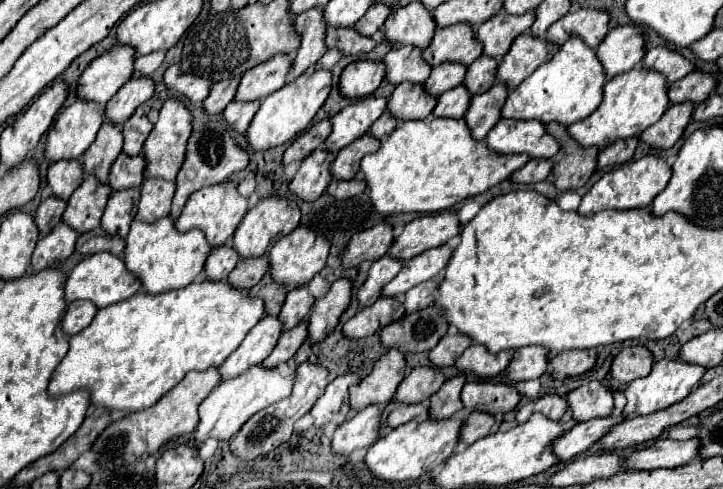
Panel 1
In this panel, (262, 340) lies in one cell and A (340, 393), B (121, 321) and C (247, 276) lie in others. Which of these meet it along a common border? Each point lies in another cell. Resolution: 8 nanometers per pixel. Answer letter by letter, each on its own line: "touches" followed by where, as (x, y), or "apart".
A: apart
B: touches (242, 340)
C: apart

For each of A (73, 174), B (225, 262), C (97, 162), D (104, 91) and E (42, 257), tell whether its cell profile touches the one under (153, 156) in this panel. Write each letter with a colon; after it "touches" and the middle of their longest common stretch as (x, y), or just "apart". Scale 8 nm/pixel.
A: apart
B: apart
C: apart
D: apart
E: apart

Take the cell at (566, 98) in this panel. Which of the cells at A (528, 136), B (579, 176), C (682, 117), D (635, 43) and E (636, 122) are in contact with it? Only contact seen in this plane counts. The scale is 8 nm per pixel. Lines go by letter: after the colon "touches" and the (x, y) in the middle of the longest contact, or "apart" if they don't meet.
A: touches (524, 120)
B: touches (557, 123)
C: apart
D: touches (601, 64)
E: touches (596, 107)

